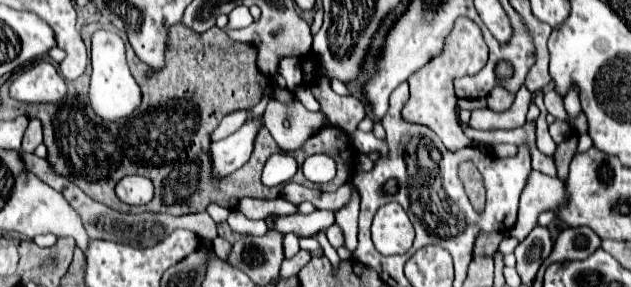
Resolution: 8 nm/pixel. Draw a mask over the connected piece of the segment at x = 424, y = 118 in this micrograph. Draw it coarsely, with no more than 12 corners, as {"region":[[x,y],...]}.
{"region":[[458,19],[446,51],[408,79],[404,119],[456,151],[472,145],[452,79],[488,59],[476,23]]}

